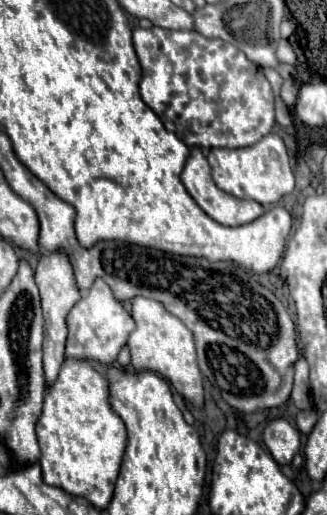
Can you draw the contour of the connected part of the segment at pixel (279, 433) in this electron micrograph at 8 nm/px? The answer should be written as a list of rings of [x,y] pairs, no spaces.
[[[275,417],[267,423],[263,431],[263,441],[277,463],[291,463],[293,455],[299,451],[299,431],[283,417]]]

